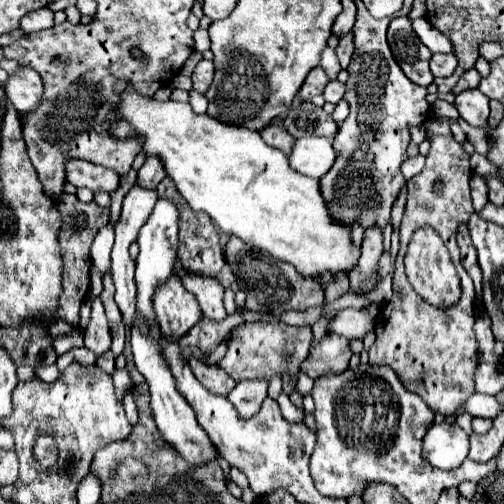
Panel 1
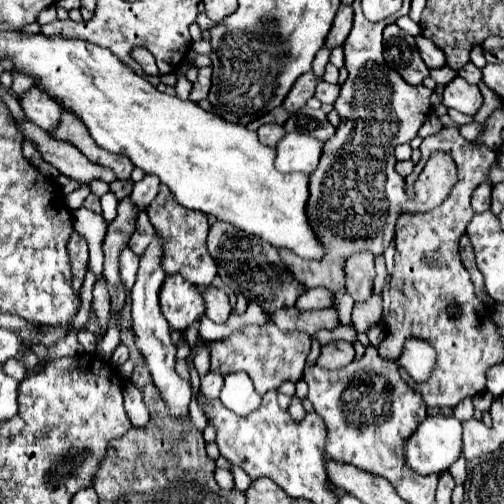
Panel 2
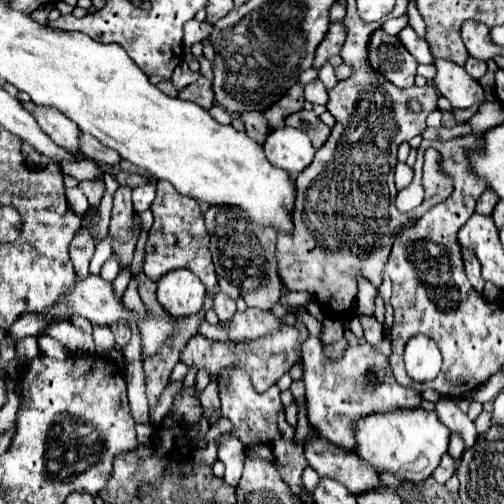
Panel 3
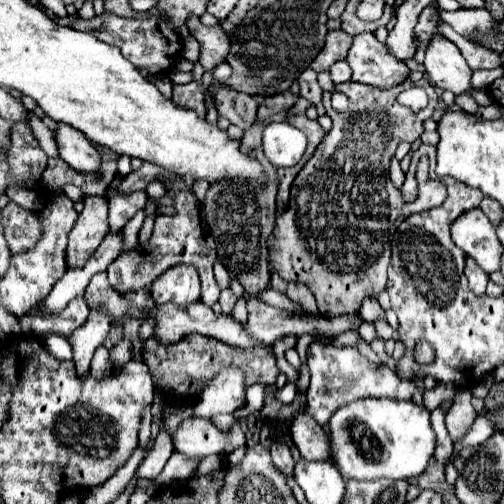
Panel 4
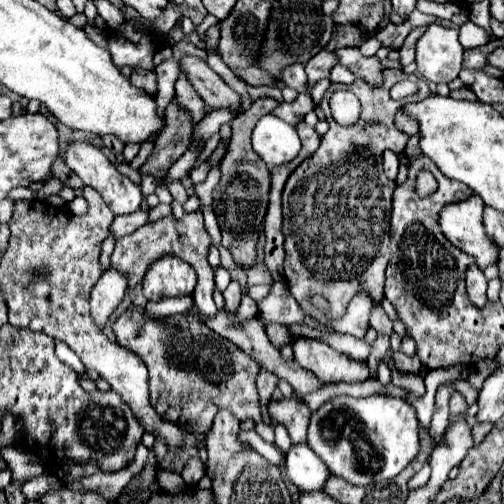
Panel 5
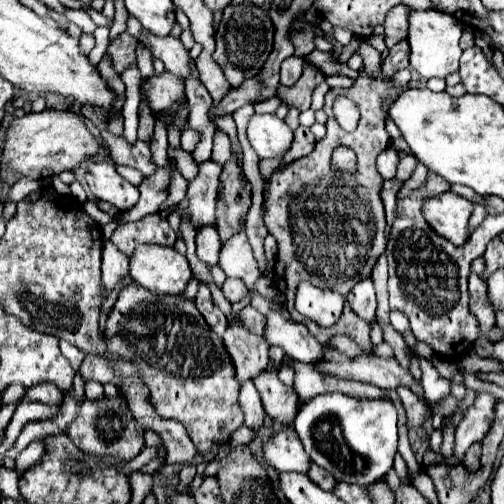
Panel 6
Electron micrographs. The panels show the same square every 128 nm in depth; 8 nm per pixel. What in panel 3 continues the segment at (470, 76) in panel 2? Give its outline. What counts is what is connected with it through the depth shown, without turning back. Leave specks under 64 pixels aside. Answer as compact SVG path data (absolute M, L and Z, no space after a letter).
M470 56L470 60L466 62L466 72L474 78L474 80L478 80L478 78L482 78L484 74L486 74L486 64L484 62L480 62L480 60L476 60L476 58L472 58Z

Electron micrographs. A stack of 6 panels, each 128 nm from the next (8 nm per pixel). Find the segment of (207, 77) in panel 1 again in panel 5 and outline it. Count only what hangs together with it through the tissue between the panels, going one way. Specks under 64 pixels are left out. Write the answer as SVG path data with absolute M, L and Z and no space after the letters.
M172 100L168 104L168 108L164 110L164 116L166 116L164 132L156 140L156 146L154 146L150 158L140 168L140 174L152 174L158 182L164 180L172 162L176 162L188 150L184 136L190 138L194 132L194 120L192 120L190 112L186 112L182 106L178 106L176 100Z

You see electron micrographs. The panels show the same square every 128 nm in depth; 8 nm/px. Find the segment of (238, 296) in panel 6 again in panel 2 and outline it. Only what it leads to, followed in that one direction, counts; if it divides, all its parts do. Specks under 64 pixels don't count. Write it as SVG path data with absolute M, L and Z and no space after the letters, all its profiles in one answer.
M206 286L206 288L200 288L202 292L202 298L204 298L204 306L206 306L206 316L212 320L212 322L218 322L222 324L224 320L228 320L232 308L228 304L228 296L224 290L216 288L216 286Z

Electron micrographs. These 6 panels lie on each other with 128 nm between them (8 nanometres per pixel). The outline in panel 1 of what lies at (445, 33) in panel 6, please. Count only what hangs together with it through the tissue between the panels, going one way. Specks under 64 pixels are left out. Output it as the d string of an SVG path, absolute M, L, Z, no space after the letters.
M480 90L462 92L460 96L456 96L454 106L456 106L460 116L470 126L488 130L488 114L490 114L490 110L488 110L488 98Z

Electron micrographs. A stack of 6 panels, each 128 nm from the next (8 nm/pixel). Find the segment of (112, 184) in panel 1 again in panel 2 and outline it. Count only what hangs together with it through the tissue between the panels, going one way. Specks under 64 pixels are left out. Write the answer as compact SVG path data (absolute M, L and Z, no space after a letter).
M20 122L18 124L24 132L26 138L34 142L38 152L46 162L50 162L54 168L58 168L64 176L80 182L80 184L90 184L92 180L104 180L104 182L114 182L116 174L110 168L104 168L100 164L92 164L76 146L68 142L58 142L52 140L42 128L36 128L32 122Z

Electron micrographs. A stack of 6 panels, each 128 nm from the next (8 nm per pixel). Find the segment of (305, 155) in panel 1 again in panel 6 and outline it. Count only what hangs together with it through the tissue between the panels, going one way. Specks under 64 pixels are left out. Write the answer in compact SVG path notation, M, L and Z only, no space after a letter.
M254 114L248 124L248 140L260 158L276 158L290 150L294 132L276 114Z

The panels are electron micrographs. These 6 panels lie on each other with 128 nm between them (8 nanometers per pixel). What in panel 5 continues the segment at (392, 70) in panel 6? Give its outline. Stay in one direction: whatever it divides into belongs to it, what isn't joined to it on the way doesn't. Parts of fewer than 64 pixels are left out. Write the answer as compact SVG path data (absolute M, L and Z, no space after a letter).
M418 26L418 28L412 28L412 32L406 36L402 48L400 48L400 62L402 66L408 66L410 62L414 62L414 52L416 52L416 42L418 38L426 32L426 26Z

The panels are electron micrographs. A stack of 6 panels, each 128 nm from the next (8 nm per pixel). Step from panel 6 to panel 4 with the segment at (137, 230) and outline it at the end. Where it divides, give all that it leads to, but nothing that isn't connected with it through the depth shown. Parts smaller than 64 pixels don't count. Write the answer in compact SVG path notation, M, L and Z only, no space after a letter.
M166 186L166 192L168 192L168 196L172 196L176 212L172 216L156 216L154 230L152 230L148 244L144 248L134 248L134 250L122 254L120 258L116 258L108 268L108 280L114 290L118 290L120 294L128 294L130 290L150 286L162 274L162 270L168 270L174 264L192 264L198 270L200 280L202 280L202 298L200 300L206 306L214 306L218 302L218 294L220 294L220 286L216 284L214 272L212 272L212 266L216 262L216 244L208 232L208 226L204 224L202 204L186 188L178 190L178 188Z

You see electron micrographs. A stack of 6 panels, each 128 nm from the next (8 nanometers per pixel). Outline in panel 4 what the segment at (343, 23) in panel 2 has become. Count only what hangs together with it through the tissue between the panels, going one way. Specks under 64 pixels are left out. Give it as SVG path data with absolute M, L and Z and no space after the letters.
M330 30L326 36L326 44L320 50L320 54L314 58L314 62L310 64L312 70L328 70L334 62L344 60L346 52L352 44L352 36L348 36L342 30Z

